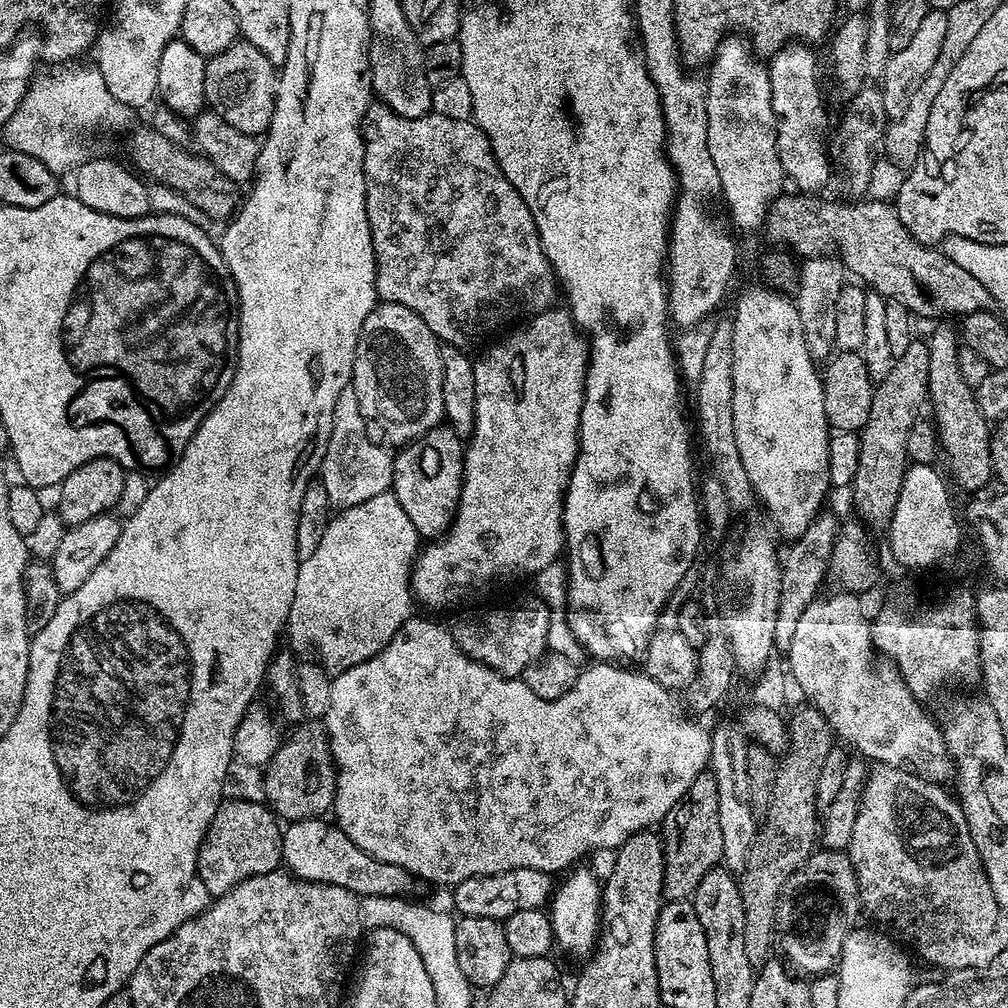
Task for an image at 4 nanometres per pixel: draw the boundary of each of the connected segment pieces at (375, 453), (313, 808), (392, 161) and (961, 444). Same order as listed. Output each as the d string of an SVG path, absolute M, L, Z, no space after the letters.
M346 387L334 402L334 422L330 430L330 442L326 446L324 461L320 464L318 478L326 486L326 498L330 498L333 509L343 510L358 506L378 494L389 491L392 486L393 453L383 443L375 444L368 437L369 421L360 413L358 398L353 388Z
M304 718L293 728L296 729L287 733L280 749L262 768L265 801L284 822L327 817L333 811L336 802L336 764L332 761L324 721L320 718Z
M373 102L364 115L362 131L364 134L364 173L366 174L366 214L374 242L376 295L383 303L401 304L414 310L414 314L418 314L418 318L422 318L422 322L430 326L437 340L465 350L472 350L475 344L483 345L485 343L483 340L487 336L495 337L497 335L495 332L499 328L507 329L515 325L517 323L515 320L519 316L531 318L553 307L555 300L552 299L558 296L558 281L555 272L552 271L552 264L542 250L534 214L530 214L530 206L526 206L522 194L518 194L518 190L508 181L506 174L502 174L492 153L490 142L484 131L476 125L475 119L459 121L435 114L422 118L402 118L394 114L390 106Z
M936 328L928 340L928 399L932 404L934 429L938 437L938 448L948 459L948 470L957 486L964 492L976 492L988 483L993 483L992 433L990 421L978 410L976 393L966 384L958 368L958 336L948 328Z

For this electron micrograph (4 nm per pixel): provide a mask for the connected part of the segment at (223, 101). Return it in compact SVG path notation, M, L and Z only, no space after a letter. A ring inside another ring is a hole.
M237 38L226 50L206 60L206 94L207 107L218 113L234 130L250 134L257 138L267 132L274 106L276 105L276 81L278 68L258 50L249 40Z

